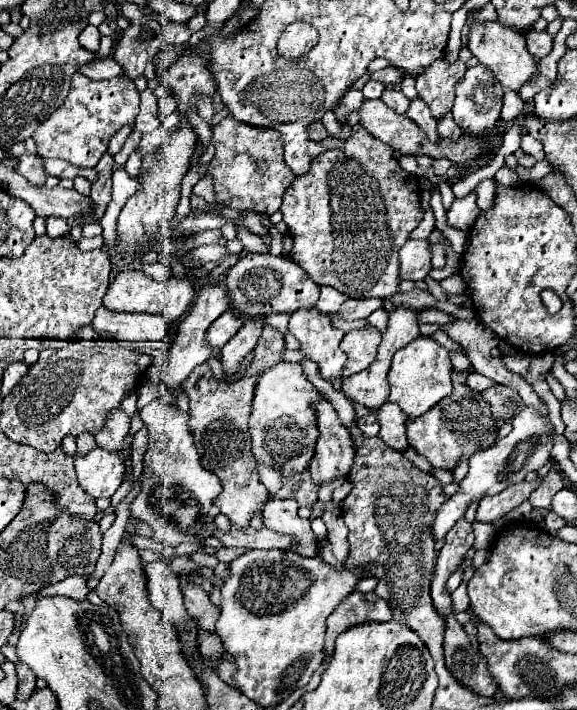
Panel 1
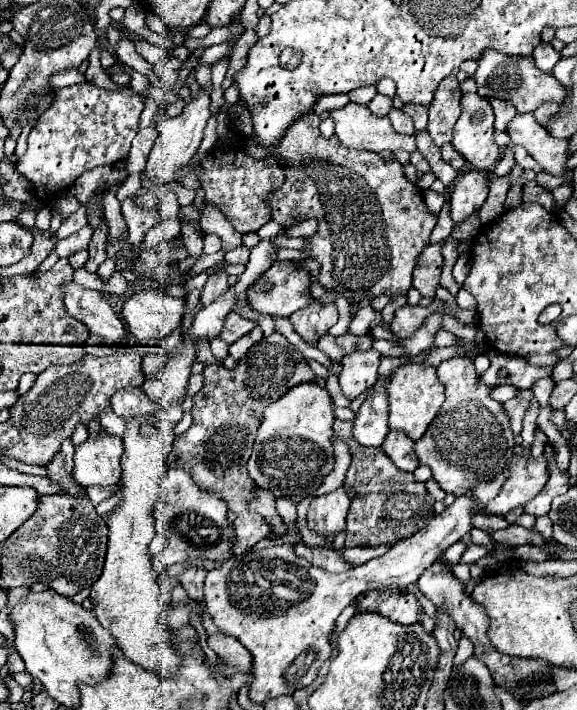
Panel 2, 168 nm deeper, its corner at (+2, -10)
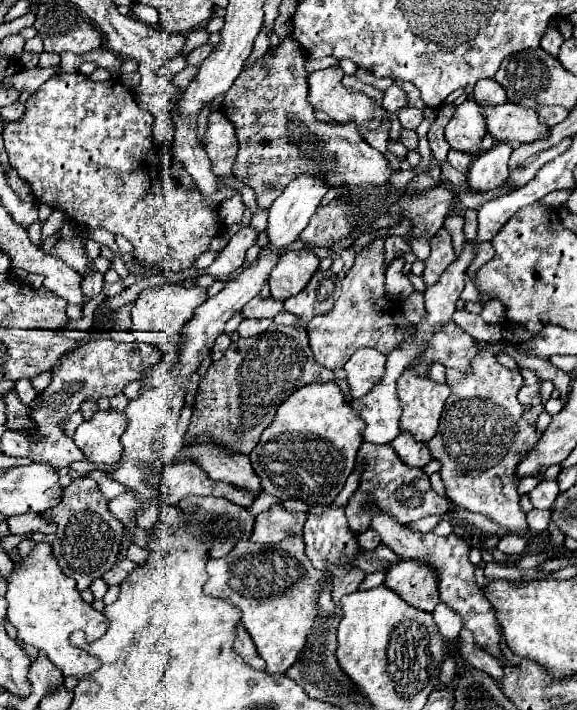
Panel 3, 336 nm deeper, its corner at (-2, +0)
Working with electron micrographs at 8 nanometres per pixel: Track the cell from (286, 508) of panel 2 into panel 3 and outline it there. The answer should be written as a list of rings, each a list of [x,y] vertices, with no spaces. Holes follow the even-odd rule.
[[[290,536],[280,544],[260,546],[250,540],[242,540],[226,556],[206,564],[208,582],[204,592],[220,598],[228,598],[242,610],[242,624],[248,630],[258,654],[266,662],[268,674],[284,674],[296,660],[316,620],[318,592],[324,572],[312,568],[312,562],[304,554],[304,540]]]

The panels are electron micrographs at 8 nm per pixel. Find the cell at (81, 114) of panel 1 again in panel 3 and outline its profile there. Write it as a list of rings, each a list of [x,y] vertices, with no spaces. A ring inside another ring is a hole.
[[[58,74],[50,78],[28,98],[22,122],[6,124],[4,144],[12,168],[16,168],[18,176],[30,184],[38,202],[62,210],[78,226],[104,228],[122,234],[132,244],[136,262],[164,272],[182,272],[194,266],[198,256],[210,248],[212,238],[220,236],[224,230],[224,224],[218,218],[218,206],[238,194],[238,190],[220,182],[220,178],[232,176],[232,164],[239,147],[234,124],[226,120],[220,110],[208,116],[208,128],[202,140],[220,188],[216,190],[216,200],[204,200],[204,196],[196,192],[196,186],[188,188],[177,181],[174,184],[162,181],[159,149],[152,136],[152,116],[138,108],[134,94],[118,80],[92,82],[84,74]]]

